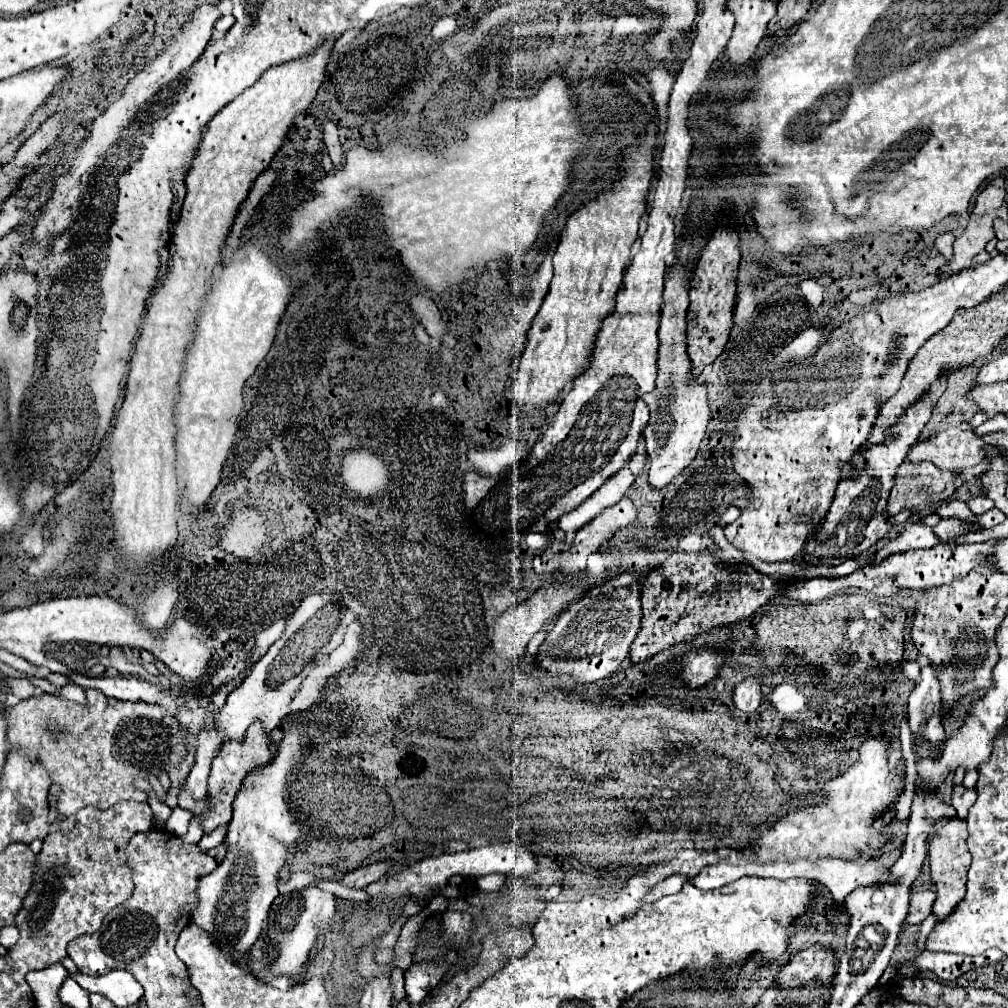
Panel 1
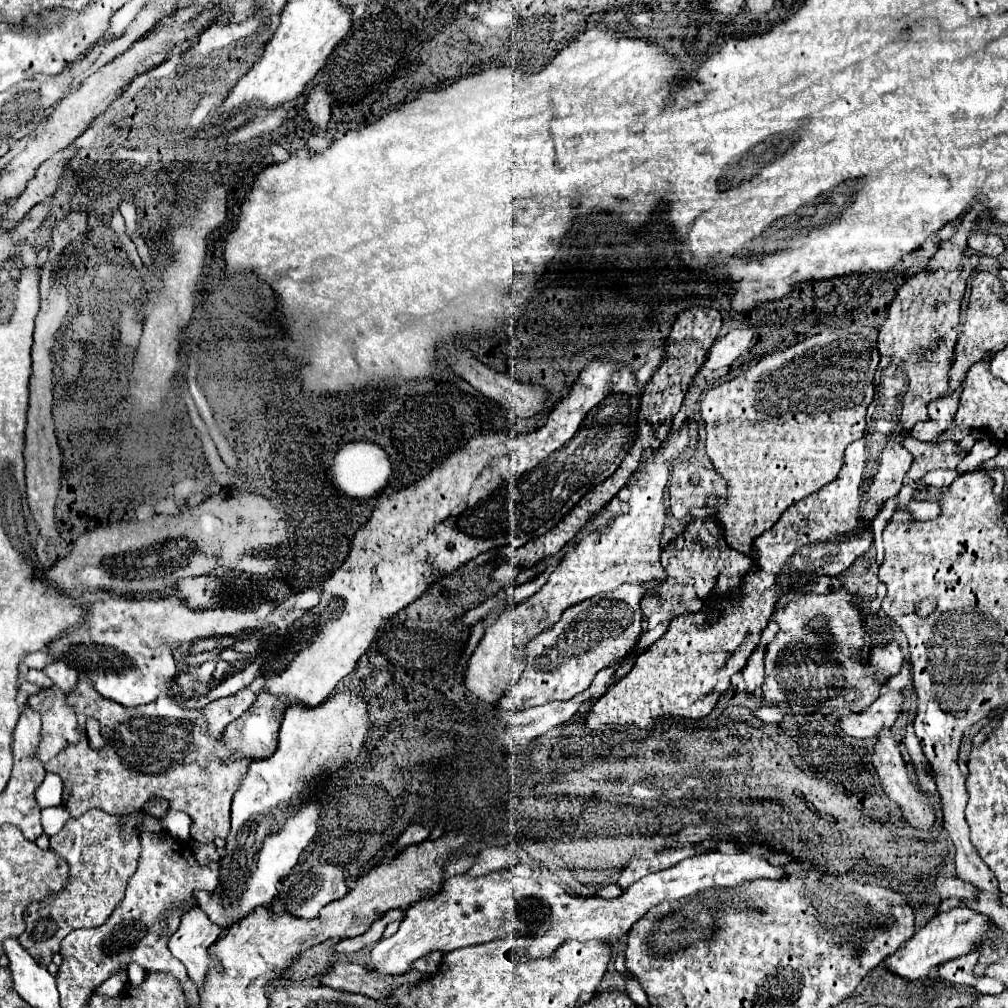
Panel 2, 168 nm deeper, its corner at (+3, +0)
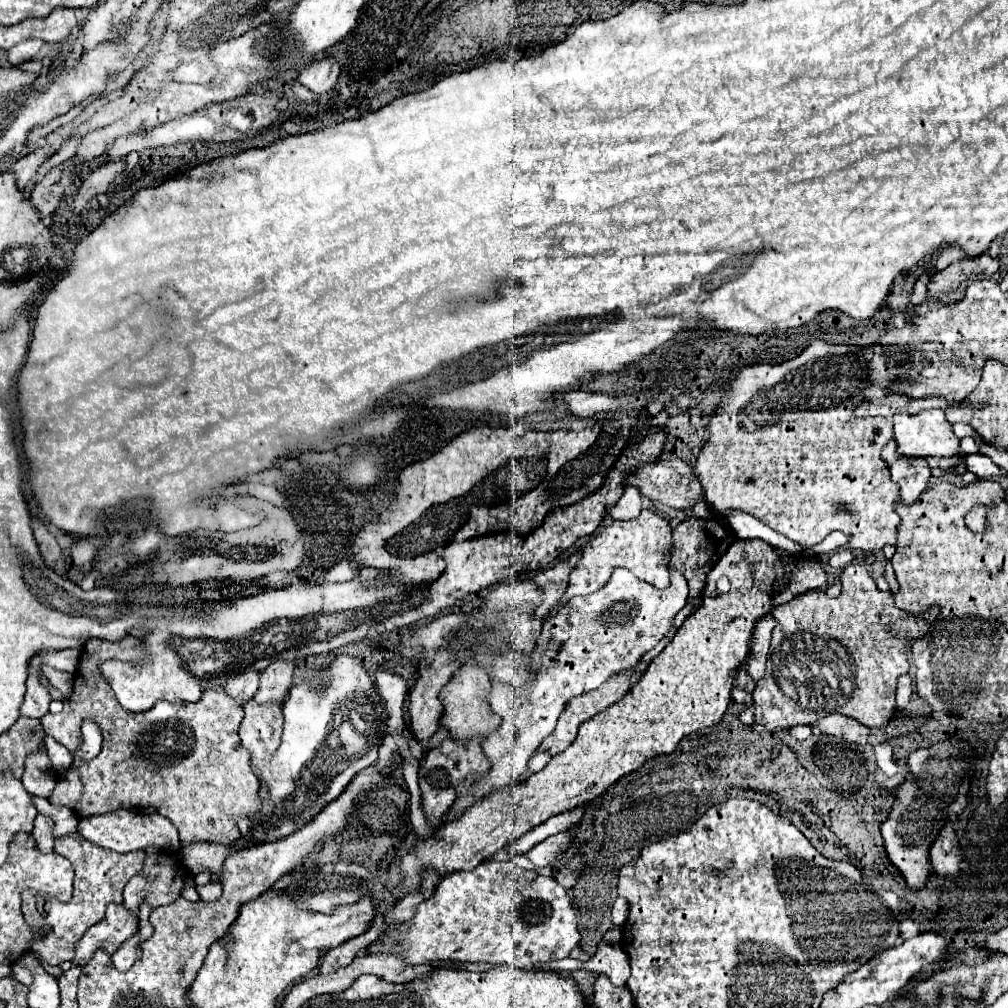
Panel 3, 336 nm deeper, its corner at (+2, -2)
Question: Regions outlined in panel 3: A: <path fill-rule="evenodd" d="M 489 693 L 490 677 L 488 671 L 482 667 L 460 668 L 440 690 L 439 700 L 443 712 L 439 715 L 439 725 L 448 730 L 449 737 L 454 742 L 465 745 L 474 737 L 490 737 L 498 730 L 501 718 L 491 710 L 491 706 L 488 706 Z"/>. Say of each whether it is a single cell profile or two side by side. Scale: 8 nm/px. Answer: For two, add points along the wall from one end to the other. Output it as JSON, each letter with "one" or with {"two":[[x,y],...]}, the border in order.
{"A":"one"}

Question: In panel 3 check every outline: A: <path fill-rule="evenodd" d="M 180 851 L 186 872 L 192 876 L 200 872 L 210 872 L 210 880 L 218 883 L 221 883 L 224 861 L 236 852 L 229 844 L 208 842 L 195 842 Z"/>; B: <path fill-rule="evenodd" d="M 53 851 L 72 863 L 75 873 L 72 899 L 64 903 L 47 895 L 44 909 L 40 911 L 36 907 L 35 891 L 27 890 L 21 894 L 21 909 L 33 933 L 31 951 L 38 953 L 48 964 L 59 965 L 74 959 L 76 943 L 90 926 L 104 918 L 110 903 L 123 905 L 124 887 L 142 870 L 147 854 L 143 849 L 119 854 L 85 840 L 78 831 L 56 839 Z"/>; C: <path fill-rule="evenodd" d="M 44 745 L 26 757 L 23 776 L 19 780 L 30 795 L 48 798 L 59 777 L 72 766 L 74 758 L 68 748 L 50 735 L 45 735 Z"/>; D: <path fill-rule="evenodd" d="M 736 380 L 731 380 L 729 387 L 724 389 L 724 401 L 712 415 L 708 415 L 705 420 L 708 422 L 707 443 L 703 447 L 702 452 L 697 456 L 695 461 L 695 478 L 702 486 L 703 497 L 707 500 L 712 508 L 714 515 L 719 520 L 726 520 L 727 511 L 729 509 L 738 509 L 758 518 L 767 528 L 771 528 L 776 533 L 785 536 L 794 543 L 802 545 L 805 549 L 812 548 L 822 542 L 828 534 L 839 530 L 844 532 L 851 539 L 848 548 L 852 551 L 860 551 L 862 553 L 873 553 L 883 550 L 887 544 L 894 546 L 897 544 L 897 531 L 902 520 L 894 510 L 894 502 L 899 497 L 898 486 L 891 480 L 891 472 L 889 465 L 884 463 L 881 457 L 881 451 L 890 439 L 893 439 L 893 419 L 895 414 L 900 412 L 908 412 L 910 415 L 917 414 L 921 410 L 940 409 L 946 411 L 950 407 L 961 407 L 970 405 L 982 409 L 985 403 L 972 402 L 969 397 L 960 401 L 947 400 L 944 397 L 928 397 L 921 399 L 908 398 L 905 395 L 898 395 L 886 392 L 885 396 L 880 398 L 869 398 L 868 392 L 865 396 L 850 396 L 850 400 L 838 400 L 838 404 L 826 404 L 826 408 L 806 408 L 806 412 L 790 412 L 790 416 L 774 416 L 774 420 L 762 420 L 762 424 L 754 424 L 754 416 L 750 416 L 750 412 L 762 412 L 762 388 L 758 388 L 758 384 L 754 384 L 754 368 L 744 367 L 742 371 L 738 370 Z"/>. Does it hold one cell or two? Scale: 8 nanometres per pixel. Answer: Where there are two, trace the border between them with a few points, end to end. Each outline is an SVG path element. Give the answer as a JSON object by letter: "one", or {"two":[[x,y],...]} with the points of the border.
{"A":"one","B":"one","C":{"two":[[44,746],[49,763],[59,776]]},"D":{"two":[[865,396],[864,400],[854,410],[853,414],[855,416],[891,418]]}}

